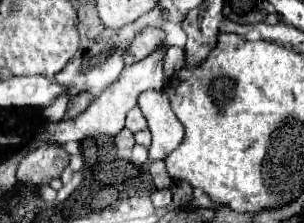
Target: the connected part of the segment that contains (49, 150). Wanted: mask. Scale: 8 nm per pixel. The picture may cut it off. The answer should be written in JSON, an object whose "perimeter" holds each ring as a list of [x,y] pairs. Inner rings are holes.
{"perimeter":[[[44,143],[22,159],[22,163],[16,169],[16,179],[26,185],[44,187],[52,179],[60,177],[68,161],[70,161],[70,155],[62,149],[62,145]]]}

